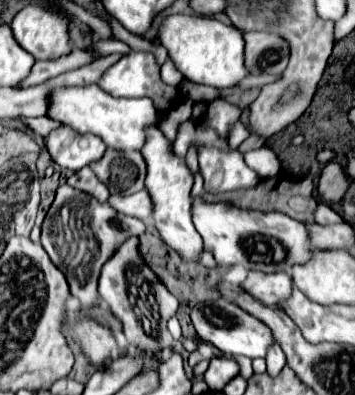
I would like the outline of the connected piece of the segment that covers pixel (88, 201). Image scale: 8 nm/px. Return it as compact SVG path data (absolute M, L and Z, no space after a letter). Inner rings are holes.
M60 185L42 223L42 247L52 263L64 273L70 293L80 297L82 309L88 309L100 305L98 277L102 265L126 239L140 237L142 233L144 223L140 219L126 217L114 211L108 203L100 203L96 197L70 185Z

